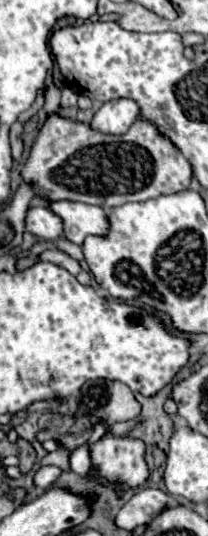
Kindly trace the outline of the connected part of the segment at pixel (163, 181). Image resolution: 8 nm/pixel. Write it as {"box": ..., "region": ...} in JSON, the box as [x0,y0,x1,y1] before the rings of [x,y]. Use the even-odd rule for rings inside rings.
{"box":[20,114,192,210],"region":[[[48,114],[20,174],[34,188],[34,194],[48,202],[70,200],[110,210],[126,202],[142,202],[186,190],[192,180],[192,166],[150,120],[140,118],[126,134],[114,136],[94,130],[86,122]]]}

